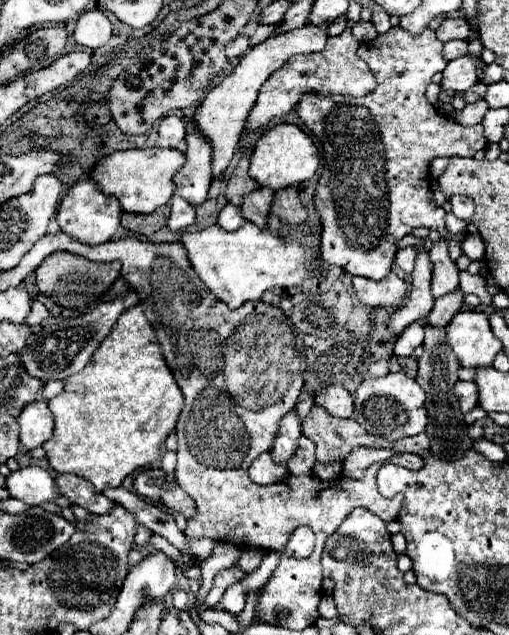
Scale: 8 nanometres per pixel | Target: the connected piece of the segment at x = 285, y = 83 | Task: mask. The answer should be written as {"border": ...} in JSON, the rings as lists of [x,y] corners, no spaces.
{"border":[[[347,27],[341,35],[329,37],[327,47],[323,53],[311,53],[311,55],[293,55],[279,71],[275,71],[261,87],[259,97],[249,111],[249,117],[245,121],[247,131],[255,131],[271,121],[271,117],[287,115],[303,93],[317,93],[323,95],[353,95],[363,97],[371,87],[375,87],[375,77],[371,75],[371,69],[367,63],[357,55],[359,41],[353,37],[351,29]]]}

